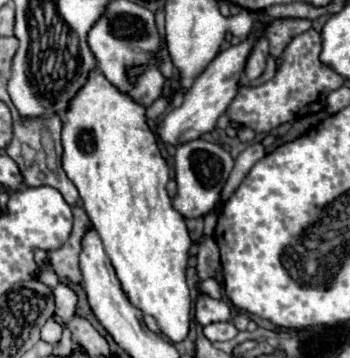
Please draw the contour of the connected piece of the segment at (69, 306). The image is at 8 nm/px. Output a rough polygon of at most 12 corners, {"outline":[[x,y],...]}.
{"outline":[[66,284],[54,288],[56,316],[66,324],[76,310],[76,294]]}

